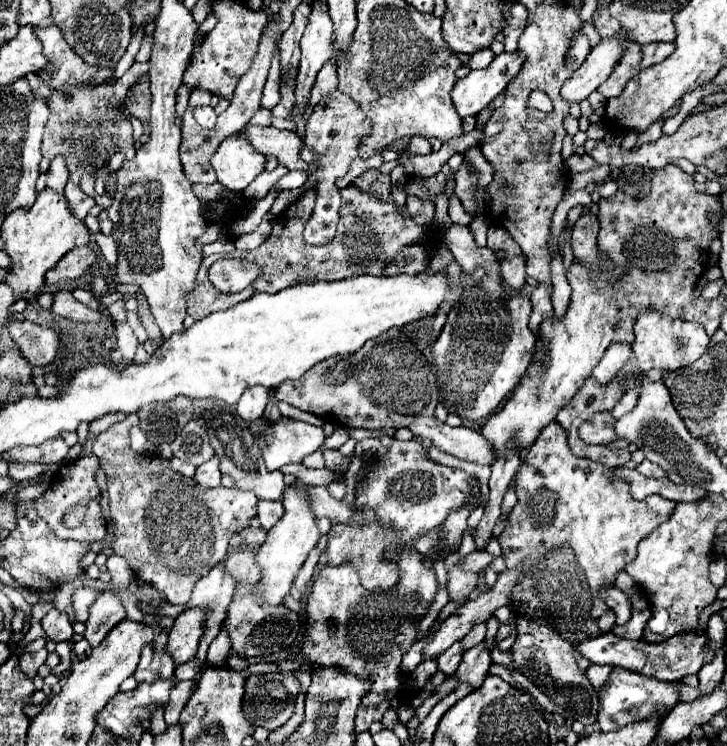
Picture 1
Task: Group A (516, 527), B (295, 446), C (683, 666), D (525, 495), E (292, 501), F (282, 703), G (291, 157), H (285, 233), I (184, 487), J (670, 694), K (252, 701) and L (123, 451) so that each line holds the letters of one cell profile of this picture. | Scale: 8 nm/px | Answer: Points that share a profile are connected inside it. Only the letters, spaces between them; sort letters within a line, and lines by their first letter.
A D
B
C
E
F K
G
H
I L
J

